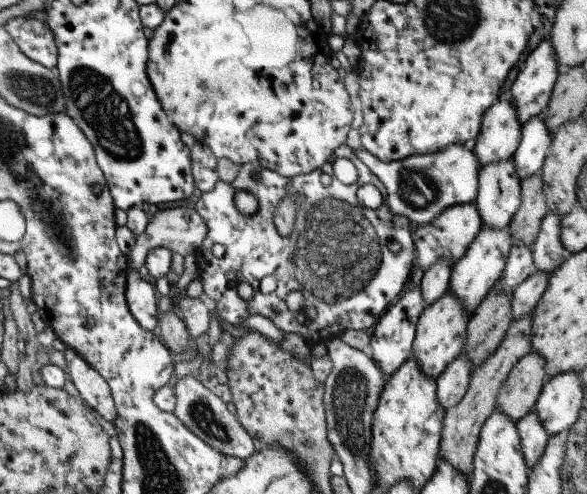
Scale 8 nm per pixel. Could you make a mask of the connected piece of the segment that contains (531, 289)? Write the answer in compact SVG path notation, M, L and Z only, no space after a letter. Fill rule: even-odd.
M536 271L514 287L511 297L511 321L527 315L541 297L551 271Z

